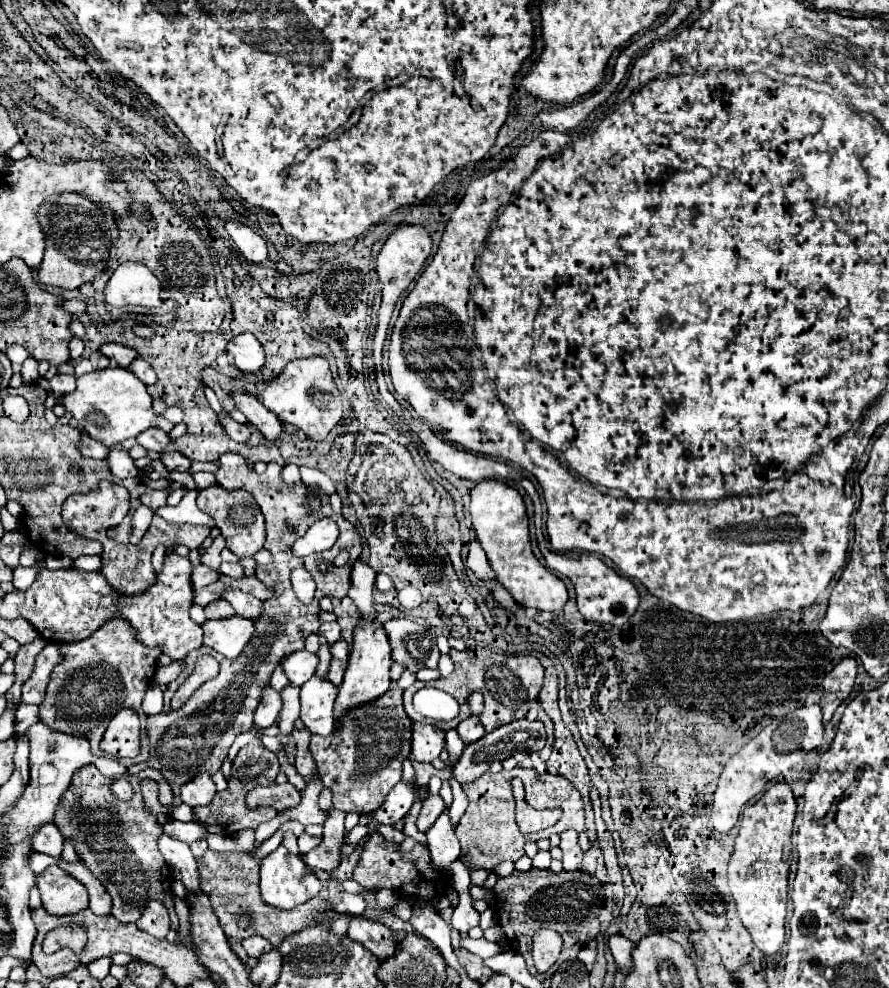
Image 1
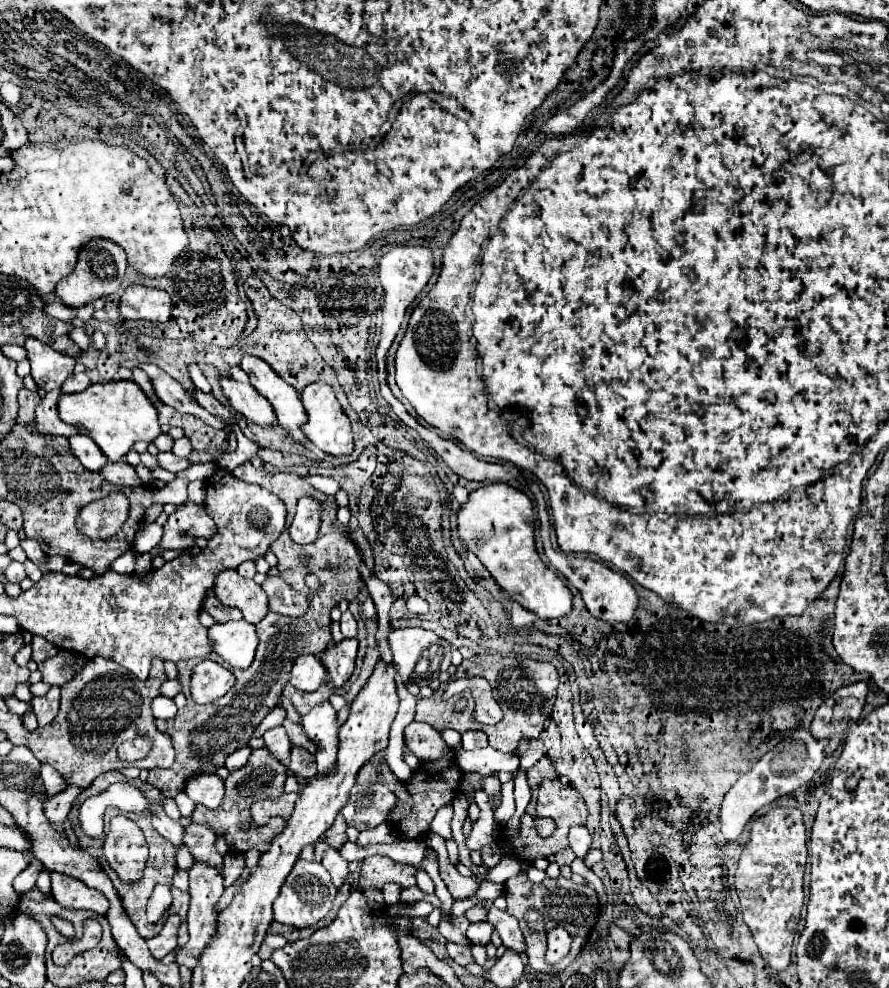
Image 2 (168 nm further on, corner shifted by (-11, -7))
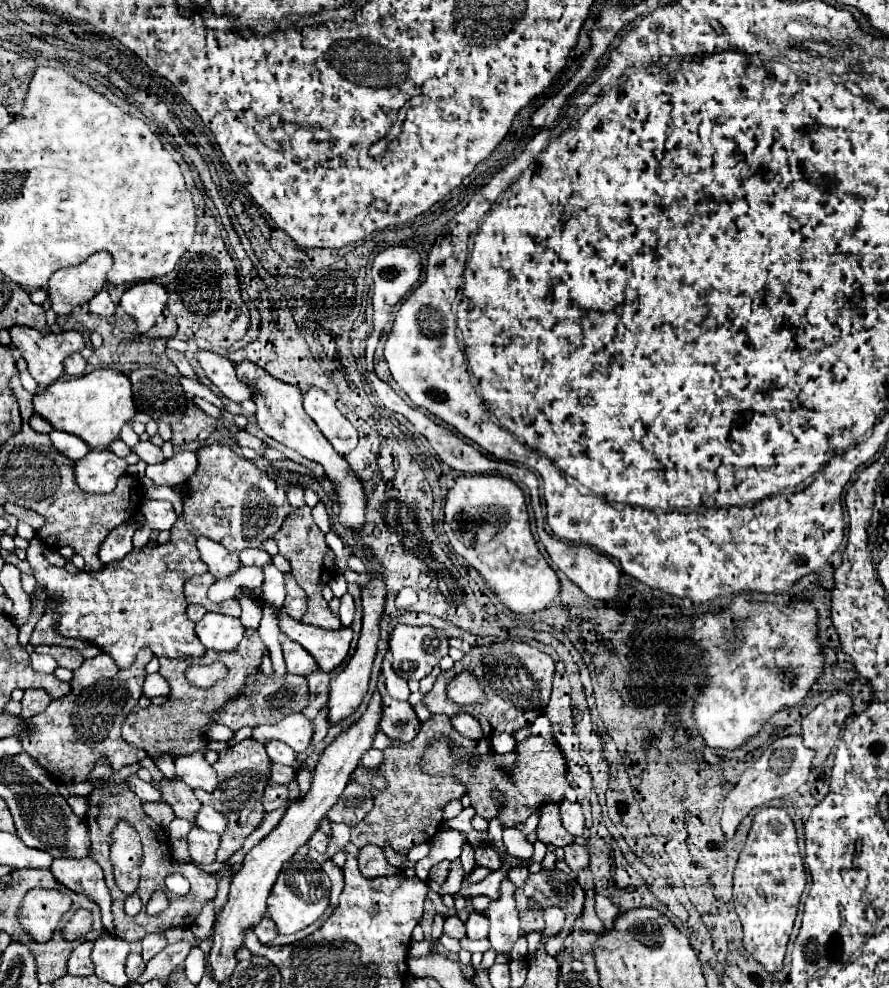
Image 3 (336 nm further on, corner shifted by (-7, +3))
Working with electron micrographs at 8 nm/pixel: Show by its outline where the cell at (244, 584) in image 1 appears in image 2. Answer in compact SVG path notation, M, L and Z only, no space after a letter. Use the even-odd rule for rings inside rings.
M268 577L262 583L262 589L268 593L270 599L270 611L290 617L300 617L308 609L308 599L300 591L292 591L288 583L284 583L280 577Z

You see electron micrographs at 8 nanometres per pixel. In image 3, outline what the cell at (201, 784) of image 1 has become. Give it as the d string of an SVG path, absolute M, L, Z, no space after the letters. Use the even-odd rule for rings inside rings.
M188 753L180 755L180 759L174 759L176 765L176 777L182 779L192 789L204 789L214 791L216 789L216 771L212 765L206 763L204 753Z

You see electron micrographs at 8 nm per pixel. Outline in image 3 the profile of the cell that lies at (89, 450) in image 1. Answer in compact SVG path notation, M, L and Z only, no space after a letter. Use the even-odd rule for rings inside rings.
M52 431L52 433L50 433L50 439L52 439L52 445L54 445L60 453L68 455L68 459L72 459L72 461L82 459L82 457L90 451L90 447L88 447L86 443L82 443L76 435L68 435L68 433L64 433L64 431Z

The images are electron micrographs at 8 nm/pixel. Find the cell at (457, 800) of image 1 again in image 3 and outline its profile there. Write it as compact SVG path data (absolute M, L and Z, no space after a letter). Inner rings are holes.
M472 913L466 923L466 933L470 939L486 939L488 937L488 919L480 913Z

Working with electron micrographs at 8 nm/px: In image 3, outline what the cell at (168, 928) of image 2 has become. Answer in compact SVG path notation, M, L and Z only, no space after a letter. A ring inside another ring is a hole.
M150 933L142 939L142 959L148 961L152 959L158 951L162 951L166 945L166 937L164 933Z

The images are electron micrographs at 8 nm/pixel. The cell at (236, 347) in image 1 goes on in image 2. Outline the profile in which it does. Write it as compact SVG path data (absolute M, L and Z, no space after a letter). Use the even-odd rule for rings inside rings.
M244 355L240 367L248 373L252 387L270 401L270 405L274 407L274 413L278 417L278 423L284 429L292 431L294 441L306 443L306 437L300 431L300 427L306 423L306 411L302 407L302 401L298 397L296 389L292 385L284 383L284 379L280 375L276 375L276 371L260 357Z

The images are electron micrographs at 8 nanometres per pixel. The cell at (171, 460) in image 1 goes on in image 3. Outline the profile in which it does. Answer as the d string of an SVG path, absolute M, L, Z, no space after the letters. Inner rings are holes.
M140 441L136 447L132 447L132 451L142 459L142 461L146 461L146 463L162 463L164 461L164 457L162 457L162 449L160 447L156 447L156 445L152 445L150 441Z

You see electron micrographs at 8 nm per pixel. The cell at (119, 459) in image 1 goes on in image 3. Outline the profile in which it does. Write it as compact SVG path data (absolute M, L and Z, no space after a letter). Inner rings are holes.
M88 451L88 455L74 463L76 483L88 493L112 493L118 477L126 473L126 461L112 451Z

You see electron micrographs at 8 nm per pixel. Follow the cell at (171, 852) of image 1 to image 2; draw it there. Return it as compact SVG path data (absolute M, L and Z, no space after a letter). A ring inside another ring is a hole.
M152 805L152 825L154 825L154 829L162 835L162 837L166 837L176 849L178 847L182 847L184 845L184 827L178 823L178 821L172 821L172 819L168 819L166 817L166 813L158 807L158 805Z

